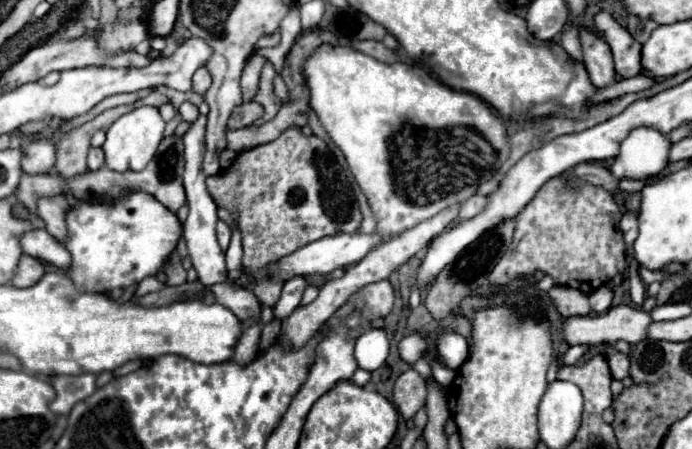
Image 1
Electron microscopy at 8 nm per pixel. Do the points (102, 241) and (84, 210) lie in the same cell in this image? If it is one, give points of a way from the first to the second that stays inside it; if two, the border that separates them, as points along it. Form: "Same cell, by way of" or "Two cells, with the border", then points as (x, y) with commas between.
Same cell, by way of (95, 243), (98, 215)

